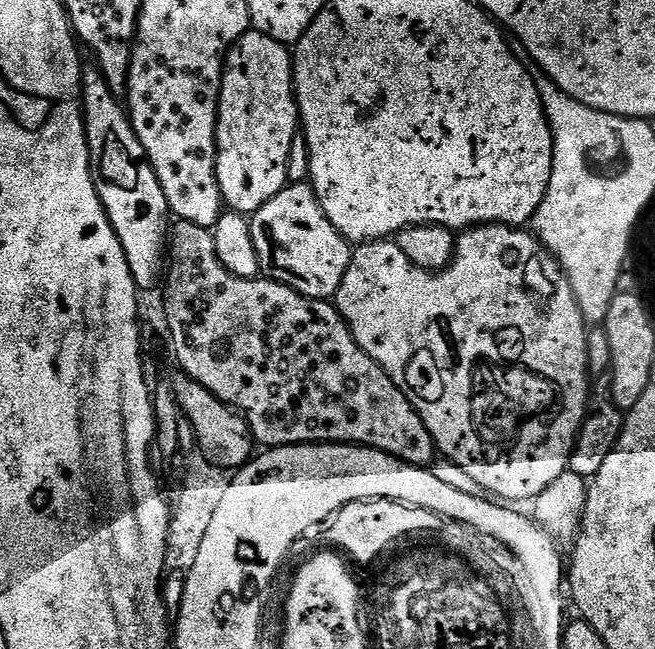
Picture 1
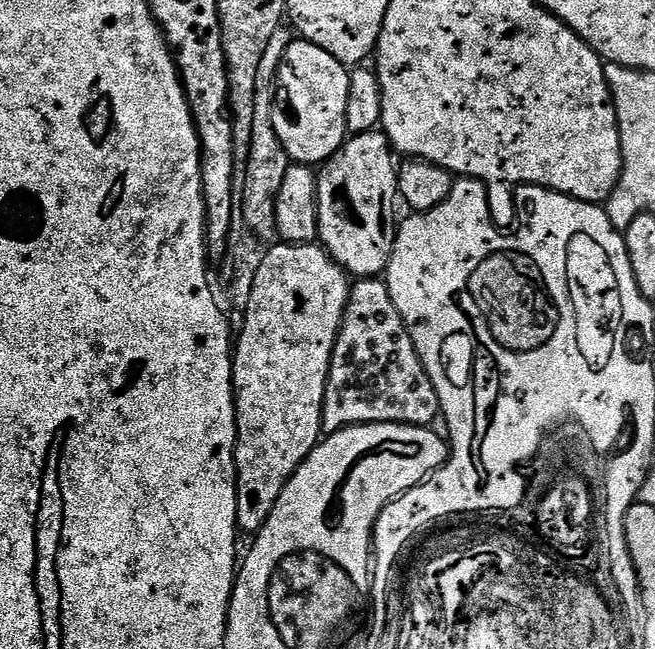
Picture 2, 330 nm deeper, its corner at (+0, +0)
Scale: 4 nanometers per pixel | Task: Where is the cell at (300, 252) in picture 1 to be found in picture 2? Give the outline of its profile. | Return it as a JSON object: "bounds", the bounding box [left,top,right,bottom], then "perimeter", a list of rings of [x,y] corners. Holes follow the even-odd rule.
{"bounds":[316,130,398,278],"perimeter":[[[383,130],[349,135],[343,146],[325,160],[316,177],[317,234],[328,257],[352,278],[376,278],[388,267],[388,259],[396,241],[398,215],[398,156]]]}

